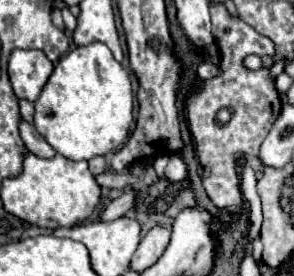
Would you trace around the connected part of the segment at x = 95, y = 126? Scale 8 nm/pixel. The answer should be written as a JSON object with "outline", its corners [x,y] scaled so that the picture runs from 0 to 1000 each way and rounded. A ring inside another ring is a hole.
{"outline":[[[303,159],[228,188],[167,275],[119,370],[119,464],[235,580],[310,580],[398,543],[439,493],[452,442],[452,326],[425,246],[344,159]]]}

